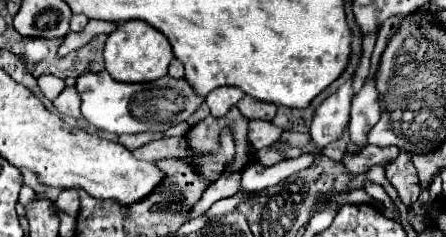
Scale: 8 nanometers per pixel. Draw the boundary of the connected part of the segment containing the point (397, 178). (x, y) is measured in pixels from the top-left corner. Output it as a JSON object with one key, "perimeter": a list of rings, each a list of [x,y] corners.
{"perimeter":[[[406,151],[398,155],[398,159],[392,161],[390,167],[386,167],[388,181],[398,189],[398,195],[406,207],[410,207],[418,195],[420,195],[420,179],[416,173],[416,167],[410,163],[410,157]]]}

